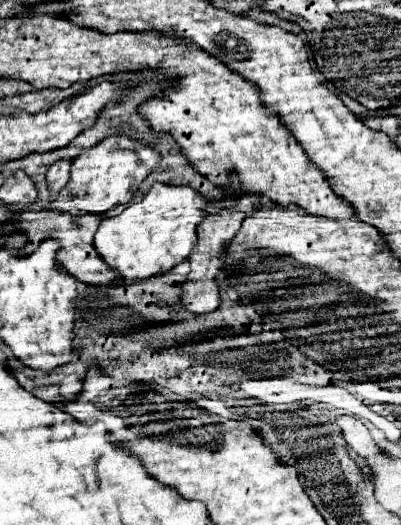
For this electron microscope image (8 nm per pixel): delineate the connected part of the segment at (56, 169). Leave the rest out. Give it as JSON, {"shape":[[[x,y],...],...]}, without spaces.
{"shape":[[[58,161],[54,163],[48,173],[46,173],[46,183],[48,183],[48,191],[52,195],[58,195],[60,189],[68,183],[68,175],[70,175],[70,165],[72,161]]]}

